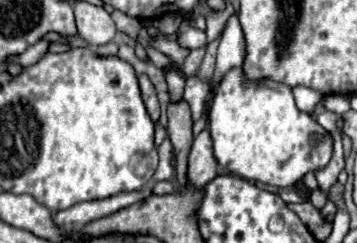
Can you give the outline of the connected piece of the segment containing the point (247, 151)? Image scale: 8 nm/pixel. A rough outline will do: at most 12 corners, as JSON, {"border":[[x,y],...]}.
{"border":[[230,69],[210,133],[220,167],[296,185],[332,139],[292,89]]}

